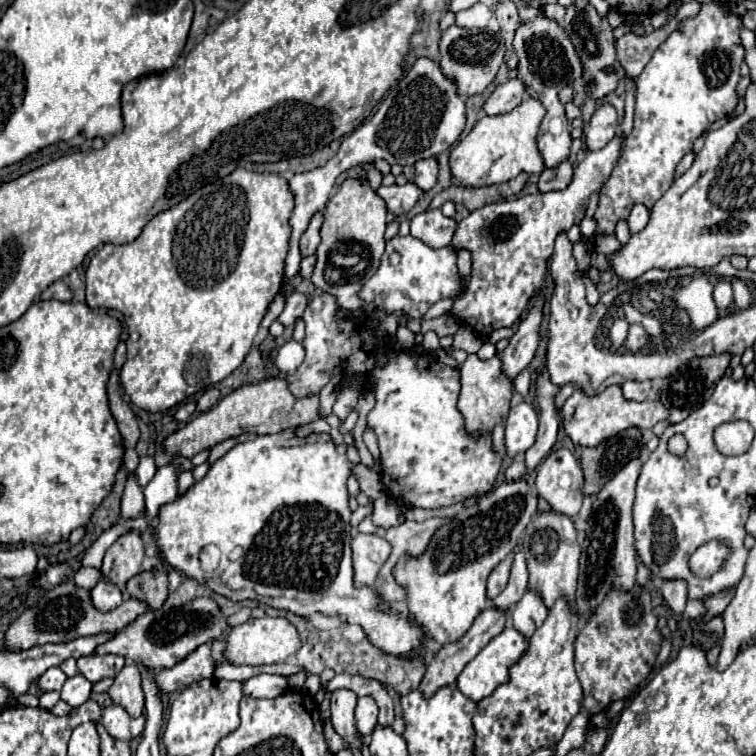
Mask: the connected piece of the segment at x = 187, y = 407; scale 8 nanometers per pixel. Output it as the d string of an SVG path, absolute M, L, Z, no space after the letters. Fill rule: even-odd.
M188 402L180 406L174 415L174 419L178 422L187 422L188 419L195 413L196 404L194 402Z

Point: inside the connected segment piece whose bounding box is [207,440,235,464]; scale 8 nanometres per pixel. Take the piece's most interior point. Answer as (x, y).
(218, 450)

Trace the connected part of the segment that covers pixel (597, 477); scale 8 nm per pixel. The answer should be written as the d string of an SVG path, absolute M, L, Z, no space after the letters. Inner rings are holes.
M627 428L617 436L601 442L595 448L583 448L581 468L585 472L583 494L593 496L625 466L625 462L639 458L643 452L643 434L639 428Z

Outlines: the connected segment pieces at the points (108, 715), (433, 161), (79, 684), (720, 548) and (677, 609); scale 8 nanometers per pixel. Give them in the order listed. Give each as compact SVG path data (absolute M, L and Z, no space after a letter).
M113 704L103 710L101 722L107 728L107 732L117 740L133 740L141 736L145 728L145 716L133 718L121 706L113 706Z
M427 158L427 160L421 160L415 164L415 178L413 182L423 190L431 190L435 184L437 184L437 174L439 174L439 162L437 158Z
M77 674L73 678L67 678L65 686L61 688L61 700L65 700L73 708L87 702L89 696L91 696L91 682L81 674Z
M721 540L705 542L705 546L699 546L691 558L689 558L689 568L695 576L711 576L715 574L729 558L729 546Z
M671 580L671 582L663 582L661 586L663 598L669 604L669 608L675 614L683 614L685 604L687 604L687 586L681 580Z

